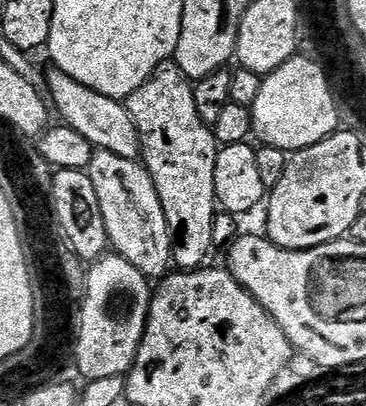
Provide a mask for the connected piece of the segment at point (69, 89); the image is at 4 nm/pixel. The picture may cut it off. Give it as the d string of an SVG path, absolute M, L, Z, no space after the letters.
M53 69L51 73L48 78L48 86L52 89L50 102L55 113L56 110L60 113L59 121L63 125L74 128L74 132L82 132L82 136L86 136L86 140L90 140L90 144L96 150L105 150L116 156L132 159L141 157L138 128L134 128L134 120L123 101L102 96L78 84L78 80L70 80L70 76L66 76L60 70Z

